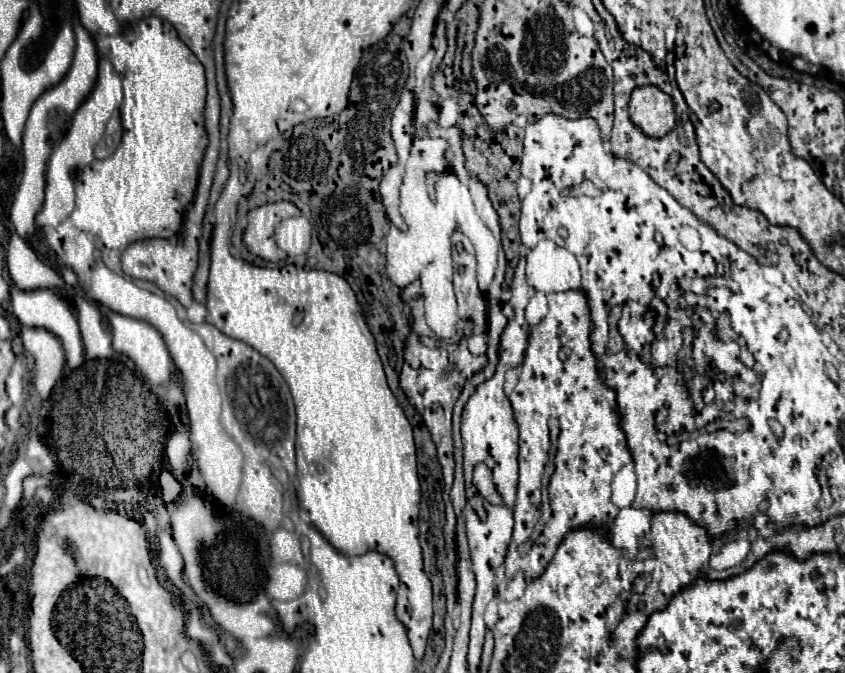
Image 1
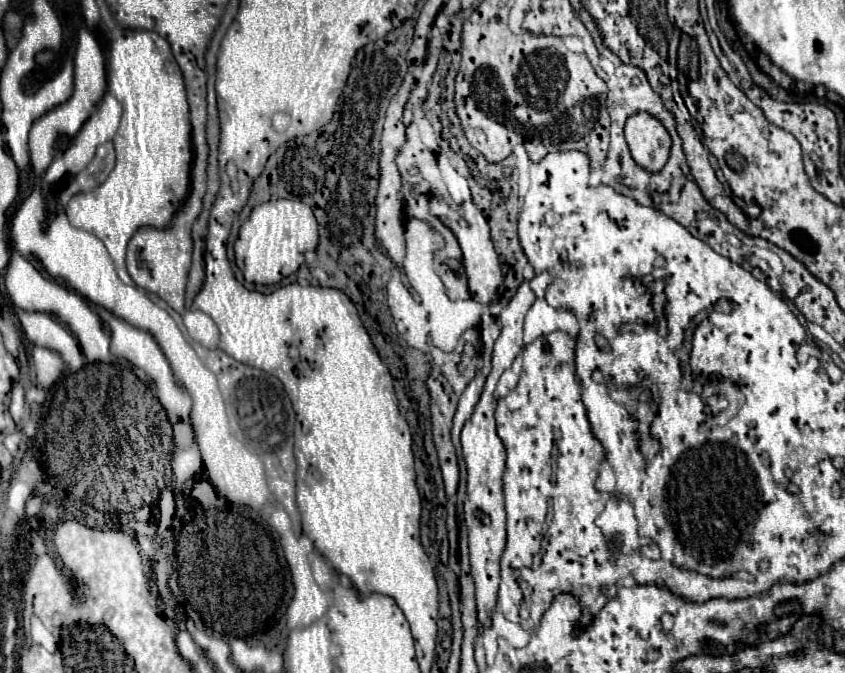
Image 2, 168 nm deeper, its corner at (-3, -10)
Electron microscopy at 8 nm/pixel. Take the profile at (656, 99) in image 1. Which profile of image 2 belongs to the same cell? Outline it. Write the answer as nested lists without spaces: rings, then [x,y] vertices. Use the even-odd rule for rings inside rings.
[[[649,114],[631,116],[625,124],[625,140],[633,160],[641,168],[659,172],[665,166],[669,158],[671,138],[661,122],[657,122],[657,118]]]

